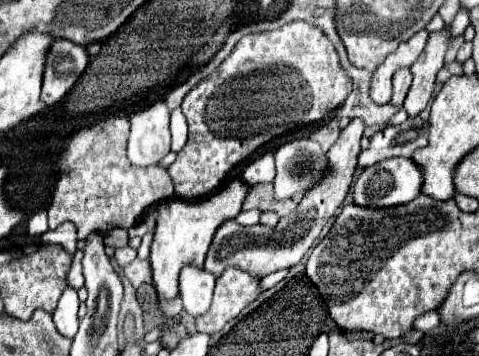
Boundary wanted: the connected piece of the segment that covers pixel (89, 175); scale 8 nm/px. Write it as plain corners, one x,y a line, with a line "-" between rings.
104,118
98,126
90,126
74,134
68,148
54,162
54,186
48,204
50,230
68,220
76,224
80,240
90,232
106,234
114,228
128,230
138,222
146,208
174,196
168,170
160,166
138,168
128,162
126,138
126,118

